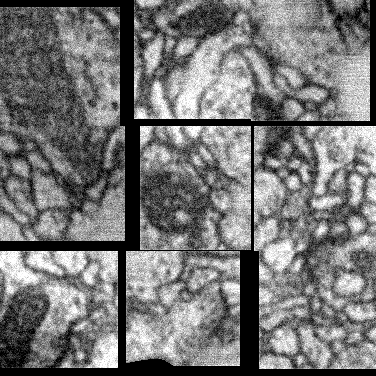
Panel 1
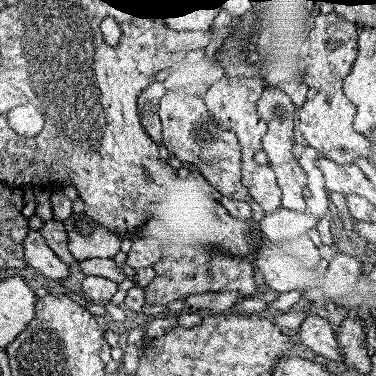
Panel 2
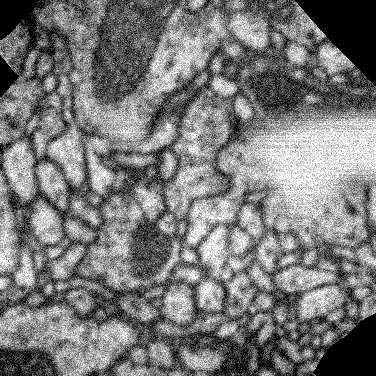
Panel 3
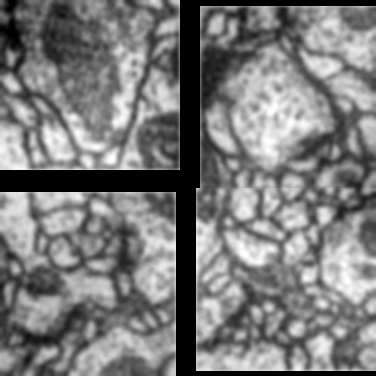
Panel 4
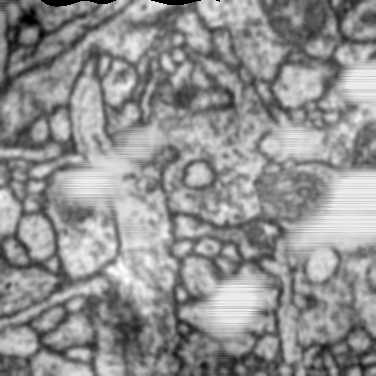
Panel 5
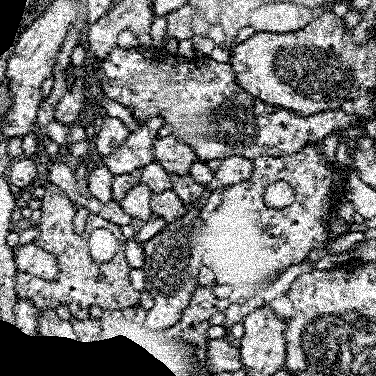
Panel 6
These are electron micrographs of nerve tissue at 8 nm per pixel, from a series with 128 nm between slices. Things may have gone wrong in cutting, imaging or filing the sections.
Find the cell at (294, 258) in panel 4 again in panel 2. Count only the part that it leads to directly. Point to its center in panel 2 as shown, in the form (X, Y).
(346, 268)

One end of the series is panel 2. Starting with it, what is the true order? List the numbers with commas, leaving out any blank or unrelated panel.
2, 3, 1, 4, 6, 5

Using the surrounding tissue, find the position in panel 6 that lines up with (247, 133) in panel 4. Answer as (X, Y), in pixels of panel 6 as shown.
(240, 193)

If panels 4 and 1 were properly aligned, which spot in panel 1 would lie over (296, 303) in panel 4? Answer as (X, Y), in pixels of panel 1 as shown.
(281, 318)

